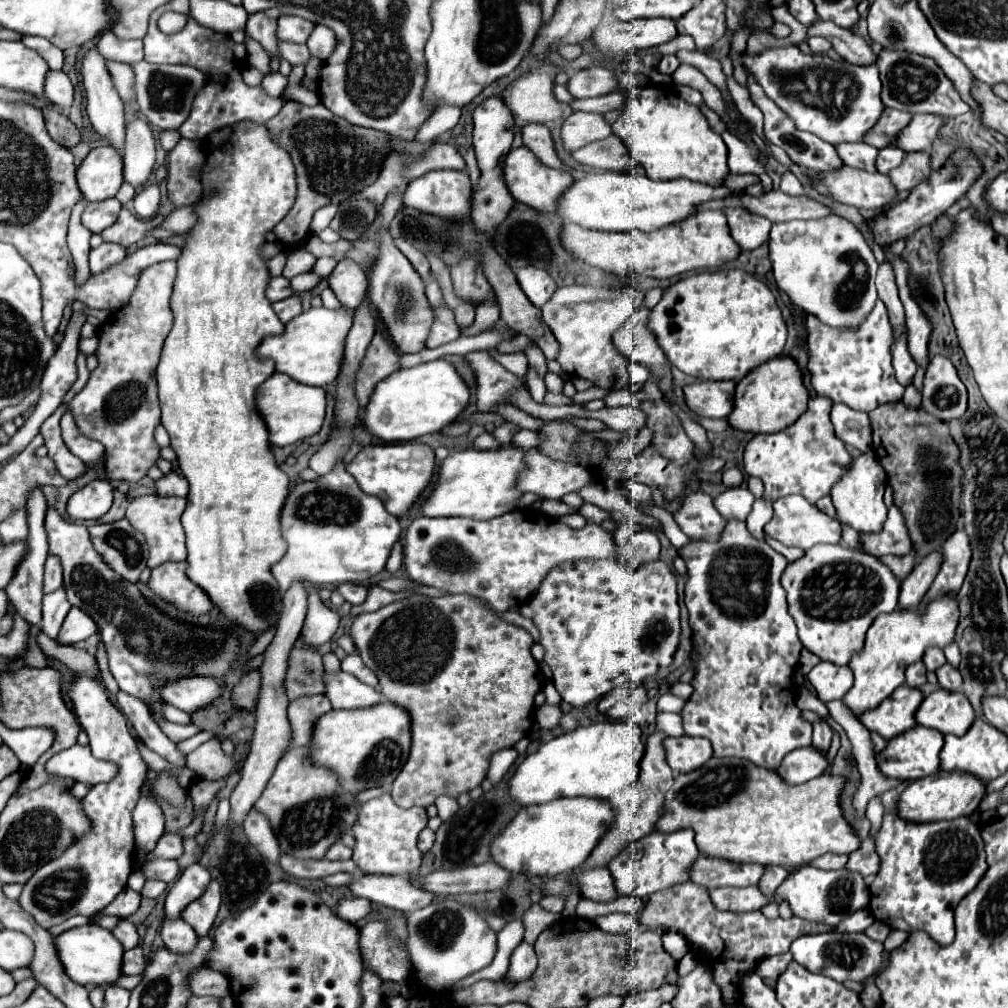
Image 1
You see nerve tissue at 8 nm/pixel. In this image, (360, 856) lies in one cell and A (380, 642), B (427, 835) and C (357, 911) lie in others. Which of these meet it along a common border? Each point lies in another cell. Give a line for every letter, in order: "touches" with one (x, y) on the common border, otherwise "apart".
A: touches (401, 806)
B: touches (416, 841)
C: apart

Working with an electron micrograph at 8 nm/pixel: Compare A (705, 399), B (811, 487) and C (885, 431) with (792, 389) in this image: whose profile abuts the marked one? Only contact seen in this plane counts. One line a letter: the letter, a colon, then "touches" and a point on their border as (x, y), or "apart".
A: touches (733, 400)
B: touches (787, 426)
C: apart

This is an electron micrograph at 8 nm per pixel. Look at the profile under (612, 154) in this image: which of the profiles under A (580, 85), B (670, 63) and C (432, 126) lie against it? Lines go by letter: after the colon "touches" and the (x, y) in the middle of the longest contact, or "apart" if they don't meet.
A: apart
B: apart
C: apart

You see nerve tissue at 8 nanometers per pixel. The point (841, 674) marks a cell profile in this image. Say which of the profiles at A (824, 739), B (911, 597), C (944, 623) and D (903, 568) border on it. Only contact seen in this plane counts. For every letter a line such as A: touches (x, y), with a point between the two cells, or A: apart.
A: apart
B: apart
C: touches (852, 683)
D: apart

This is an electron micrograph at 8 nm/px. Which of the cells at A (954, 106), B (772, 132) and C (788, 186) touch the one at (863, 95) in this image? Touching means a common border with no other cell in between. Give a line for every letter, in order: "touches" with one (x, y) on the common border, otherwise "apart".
A: touches (881, 85)
B: touches (785, 112)
C: apart

